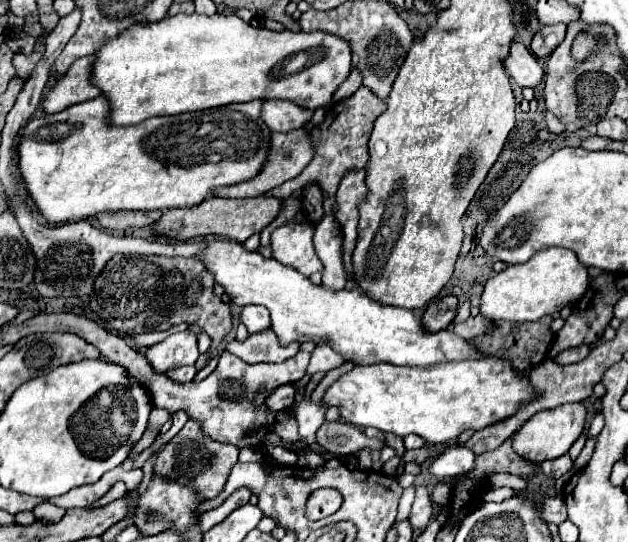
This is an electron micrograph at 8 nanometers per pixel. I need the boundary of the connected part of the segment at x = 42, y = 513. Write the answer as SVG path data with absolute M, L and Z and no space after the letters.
M41 502L41 504L37 504L33 508L33 514L35 514L35 518L39 518L43 522L59 522L63 518L65 510L63 508L57 508L51 502Z

